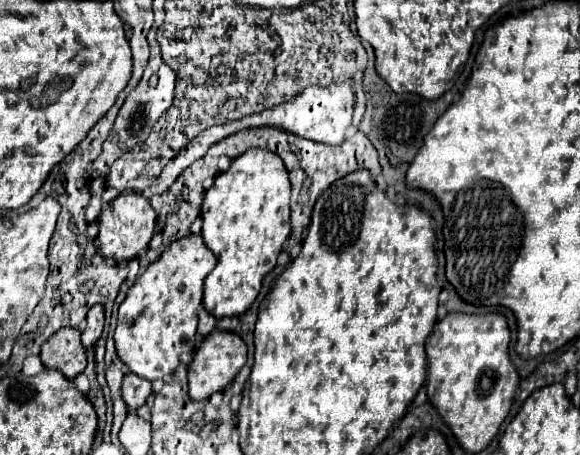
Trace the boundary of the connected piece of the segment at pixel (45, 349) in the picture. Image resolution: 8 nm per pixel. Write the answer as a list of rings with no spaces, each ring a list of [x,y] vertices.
[[[71,327],[59,329],[43,343],[39,357],[47,369],[61,371],[67,379],[75,379],[75,375],[79,375],[87,365],[81,331]]]

